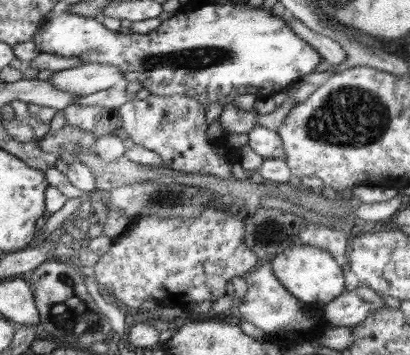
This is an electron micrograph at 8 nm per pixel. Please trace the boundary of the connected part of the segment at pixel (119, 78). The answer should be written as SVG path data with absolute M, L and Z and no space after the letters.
M83 64L80 67L57 71L49 82L60 91L85 96L123 85L123 75L114 65Z

